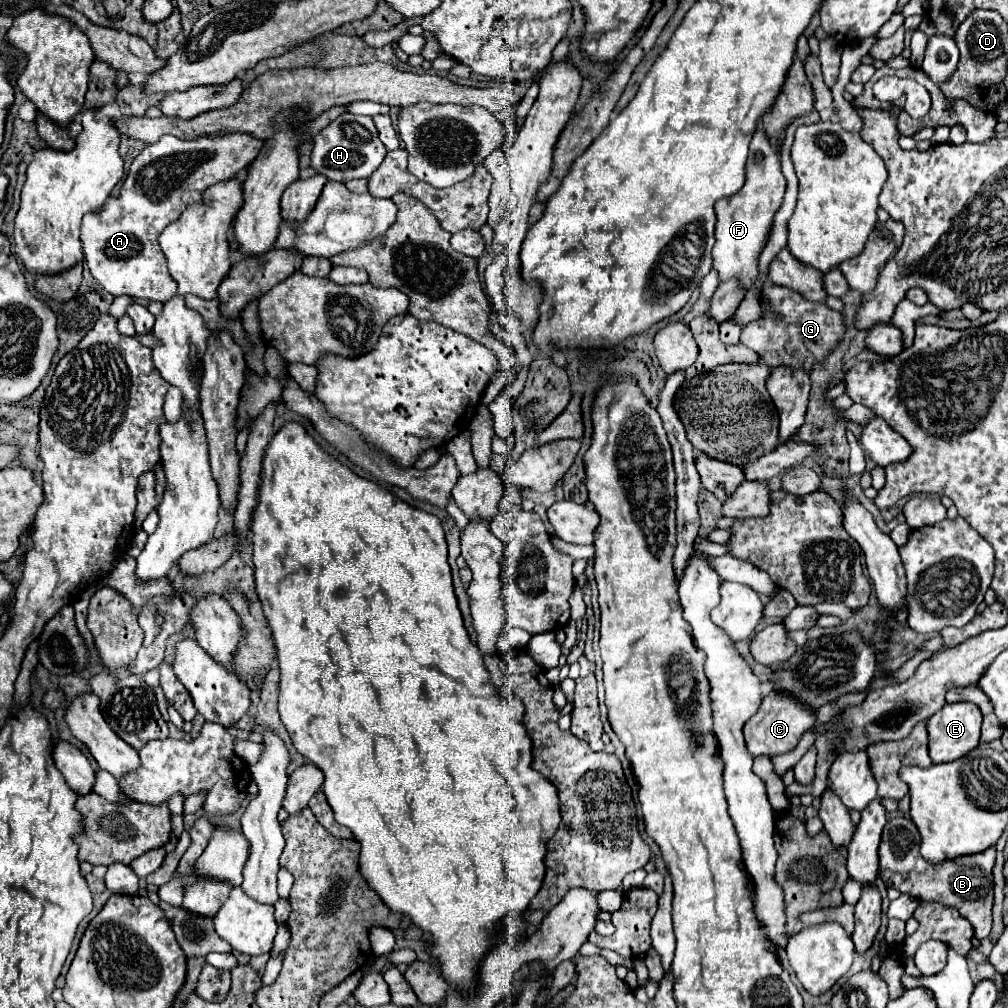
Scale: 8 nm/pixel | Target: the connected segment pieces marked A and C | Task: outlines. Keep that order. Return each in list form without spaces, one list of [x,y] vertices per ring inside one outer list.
[[[224,134],[216,138],[200,138],[200,140],[178,140],[176,136],[162,136],[154,144],[146,144],[146,148],[134,158],[130,164],[130,172],[122,182],[120,196],[108,198],[108,204],[102,206],[100,212],[86,214],[82,220],[82,246],[86,264],[92,276],[100,282],[100,286],[112,296],[132,296],[146,300],[168,302],[176,294],[176,282],[168,274],[166,256],[160,252],[158,236],[172,222],[178,220],[180,214],[190,206],[202,200],[202,190],[212,182],[220,182],[226,178],[234,178],[242,168],[252,164],[252,160],[262,150],[262,140],[252,138],[248,134]]]
[[[770,692],[760,710],[744,724],[744,740],[746,740],[746,748],[748,752],[756,758],[756,756],[776,756],[776,754],[786,754],[790,750],[796,748],[796,744],[800,742],[802,734],[806,730],[810,730],[816,722],[816,714],[808,712],[808,708],[804,708],[800,702],[796,702],[792,696],[780,696],[778,692]]]

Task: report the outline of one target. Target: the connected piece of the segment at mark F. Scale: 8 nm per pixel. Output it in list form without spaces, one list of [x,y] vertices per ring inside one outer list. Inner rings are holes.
[[[758,126],[754,140],[750,144],[750,156],[746,164],[746,184],[740,192],[730,198],[722,198],[714,204],[716,212],[716,248],[714,248],[714,270],[718,270],[720,280],[738,278],[744,290],[750,290],[758,276],[758,256],[766,246],[770,234],[770,222],[778,212],[784,192],[786,178],[780,170],[780,154],[772,148],[768,136]]]

